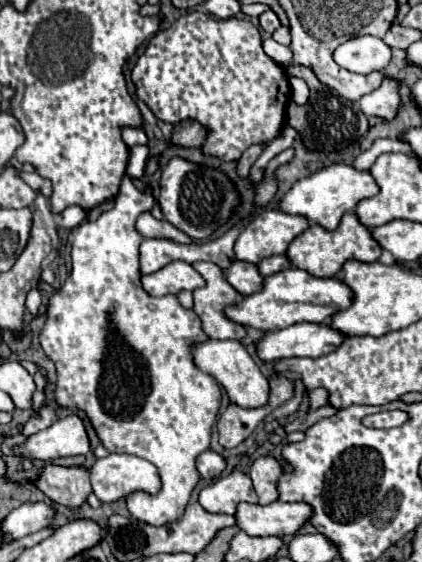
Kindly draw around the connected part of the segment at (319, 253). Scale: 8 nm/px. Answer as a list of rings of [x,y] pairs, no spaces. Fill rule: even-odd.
[[[346,213],[334,231],[324,231],[324,227],[320,225],[310,225],[288,245],[286,257],[294,267],[308,271],[314,277],[336,277],[344,261],[356,259],[356,261],[370,263],[370,261],[376,261],[380,253],[382,253],[382,247],[372,239],[370,229],[366,229],[354,213]]]

